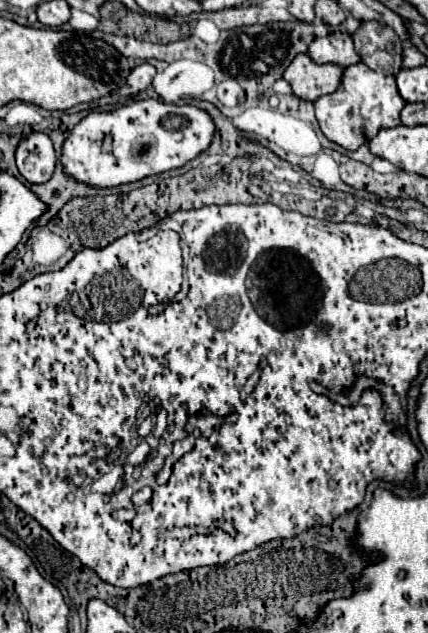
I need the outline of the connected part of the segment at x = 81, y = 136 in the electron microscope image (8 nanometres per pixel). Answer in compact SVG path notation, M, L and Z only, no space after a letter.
M143 99L107 113L91 111L63 143L63 173L77 183L97 189L135 183L143 177L183 167L209 147L213 131L211 117L193 105L167 105Z

